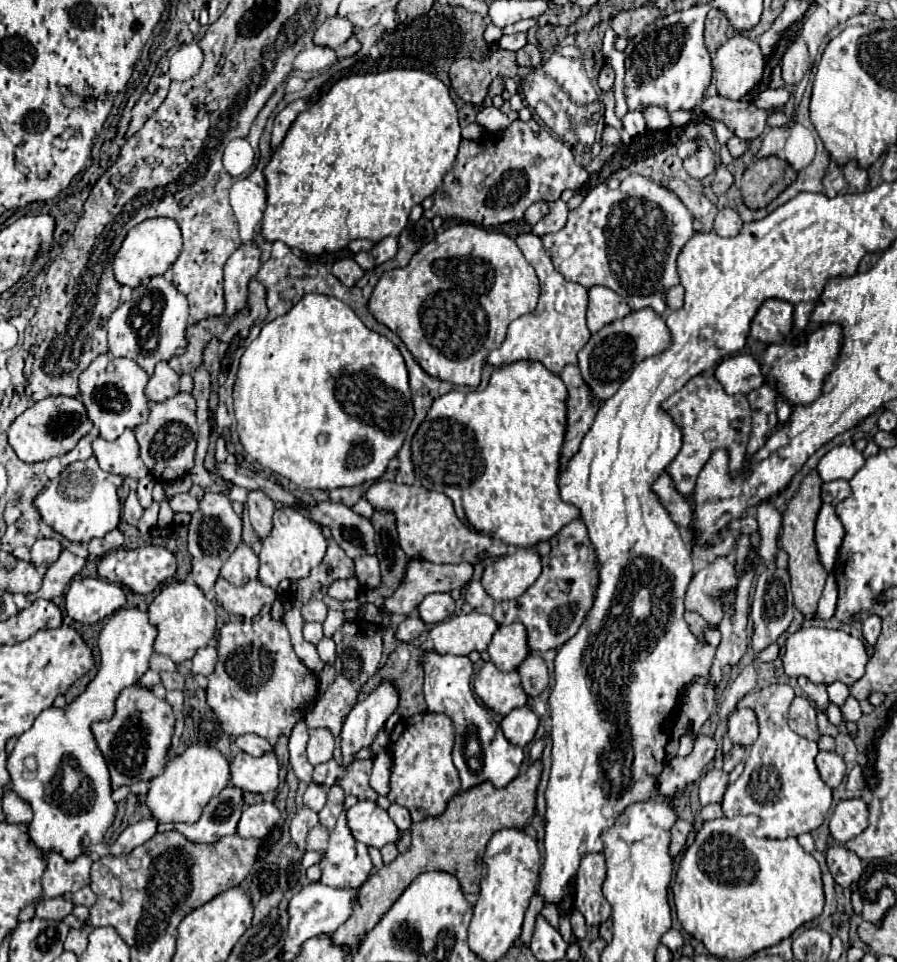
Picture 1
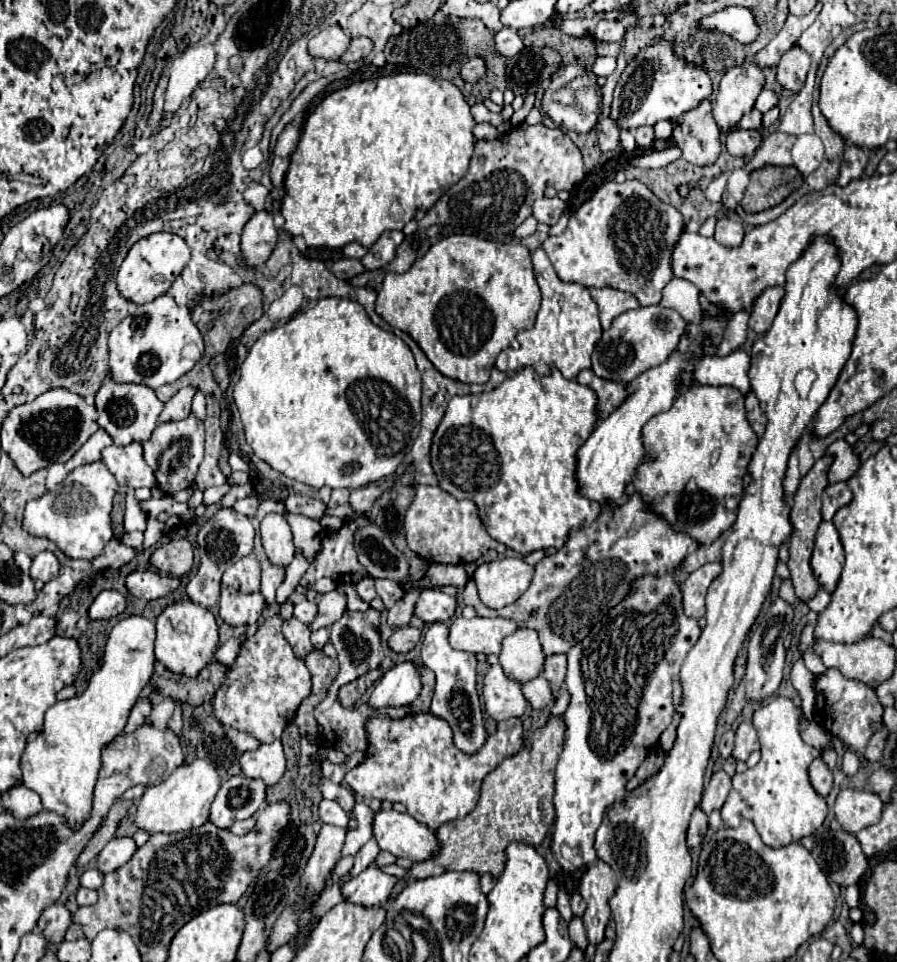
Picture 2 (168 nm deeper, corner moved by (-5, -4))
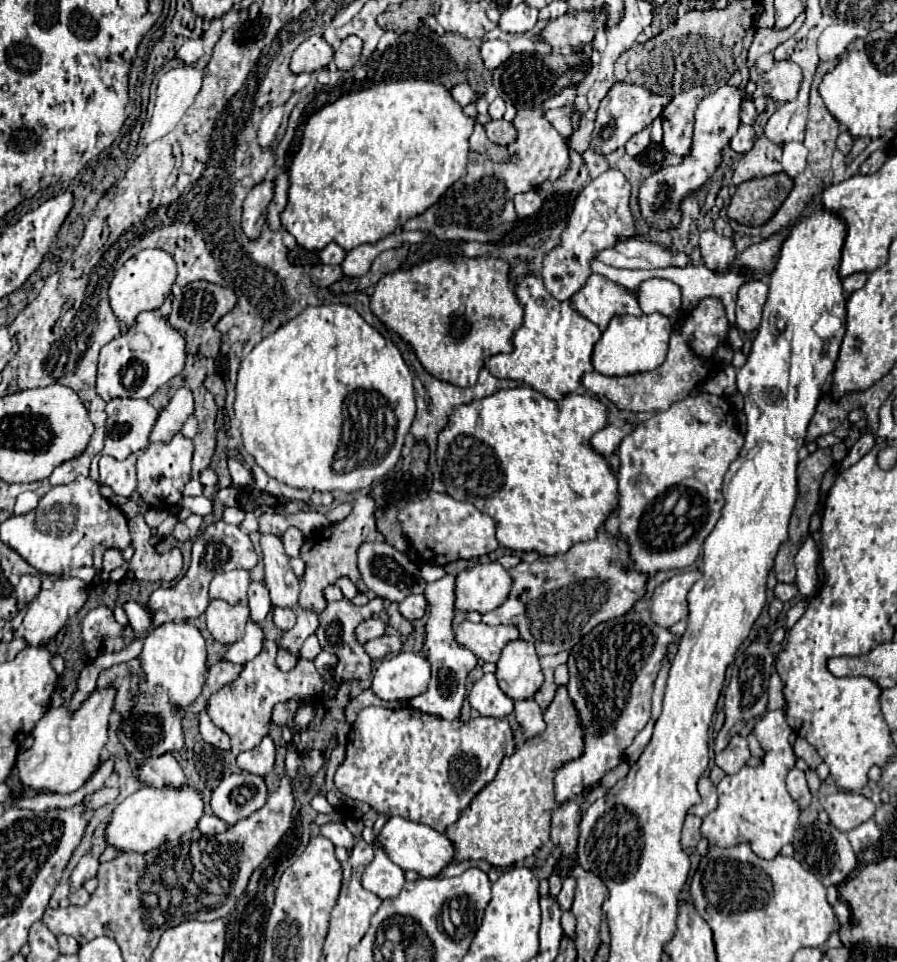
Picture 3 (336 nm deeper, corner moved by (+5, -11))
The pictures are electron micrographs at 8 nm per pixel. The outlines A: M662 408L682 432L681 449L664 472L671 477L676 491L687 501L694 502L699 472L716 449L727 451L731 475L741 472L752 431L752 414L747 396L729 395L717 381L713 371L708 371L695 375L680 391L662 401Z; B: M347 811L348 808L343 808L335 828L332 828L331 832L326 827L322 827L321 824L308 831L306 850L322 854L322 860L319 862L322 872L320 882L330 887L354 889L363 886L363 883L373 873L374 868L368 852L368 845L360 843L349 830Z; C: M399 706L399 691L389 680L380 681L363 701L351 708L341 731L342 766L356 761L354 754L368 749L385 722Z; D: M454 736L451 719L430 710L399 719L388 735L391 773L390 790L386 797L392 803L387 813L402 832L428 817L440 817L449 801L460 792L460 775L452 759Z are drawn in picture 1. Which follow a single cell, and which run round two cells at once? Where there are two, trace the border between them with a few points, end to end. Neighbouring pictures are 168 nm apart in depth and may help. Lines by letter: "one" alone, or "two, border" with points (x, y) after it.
A: one
B: one
C: one
D: two, border (392, 803), (397, 802), (404, 806), (410, 814), (412, 823)

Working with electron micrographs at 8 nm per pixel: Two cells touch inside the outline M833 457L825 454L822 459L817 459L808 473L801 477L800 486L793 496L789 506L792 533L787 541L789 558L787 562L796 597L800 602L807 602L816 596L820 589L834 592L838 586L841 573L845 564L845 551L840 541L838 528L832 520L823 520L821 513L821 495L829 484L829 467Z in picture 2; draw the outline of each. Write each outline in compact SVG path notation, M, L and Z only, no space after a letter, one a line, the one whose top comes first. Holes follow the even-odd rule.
M825 454L822 459L817 459L813 464L814 466L808 471L808 473L801 477L800 486L796 494L793 496L793 502L789 506L790 523L792 525L792 533L787 541L789 549L789 558L787 562L788 570L790 573L789 578L792 580L796 597L800 602L807 602L816 596L816 592L821 589L814 570L812 570L812 564L810 563L812 552L814 550L816 533L818 532L820 522L823 520L821 513L821 495L824 488L829 484L829 467L833 462L833 457Z
M832 520L820 522L810 563L821 589L834 592L845 564L845 551Z

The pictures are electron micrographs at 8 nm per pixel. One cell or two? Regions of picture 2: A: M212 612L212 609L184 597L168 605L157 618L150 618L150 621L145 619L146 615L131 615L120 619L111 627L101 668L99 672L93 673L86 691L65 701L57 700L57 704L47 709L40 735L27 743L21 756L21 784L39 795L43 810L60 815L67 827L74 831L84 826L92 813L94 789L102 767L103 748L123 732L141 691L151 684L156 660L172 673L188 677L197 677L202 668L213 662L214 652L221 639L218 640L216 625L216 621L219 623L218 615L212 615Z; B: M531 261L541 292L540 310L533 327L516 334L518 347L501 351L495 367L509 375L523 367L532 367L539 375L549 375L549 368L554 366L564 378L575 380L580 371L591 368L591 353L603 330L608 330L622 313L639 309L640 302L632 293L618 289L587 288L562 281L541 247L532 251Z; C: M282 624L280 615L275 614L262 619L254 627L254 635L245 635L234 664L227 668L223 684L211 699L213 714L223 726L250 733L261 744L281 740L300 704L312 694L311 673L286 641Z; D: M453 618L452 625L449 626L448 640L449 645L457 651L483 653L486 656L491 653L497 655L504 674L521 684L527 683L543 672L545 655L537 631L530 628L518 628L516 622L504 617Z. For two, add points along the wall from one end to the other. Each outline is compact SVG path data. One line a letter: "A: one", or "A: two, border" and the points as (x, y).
A: two, border (154, 619), (155, 633), (152, 645), (156, 659)
B: two, border (589, 288), (591, 298), (596, 303), (598, 319), (602, 330)
C: one
D: two, border (518, 628), (501, 642), (498, 655)

